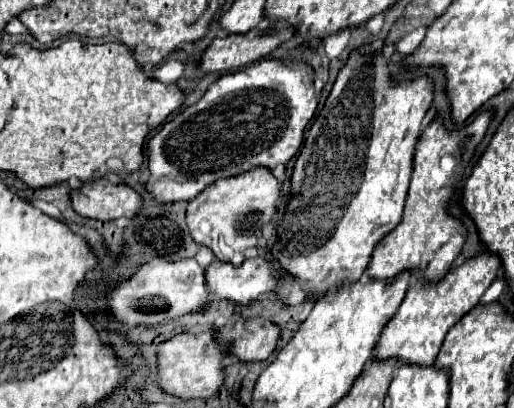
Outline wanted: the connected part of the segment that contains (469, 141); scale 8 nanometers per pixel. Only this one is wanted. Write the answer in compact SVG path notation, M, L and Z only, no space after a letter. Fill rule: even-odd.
M487 109L479 113L473 123L463 125L459 129L447 129L443 123L443 117L437 117L429 123L429 127L423 131L417 147L415 147L415 159L413 159L413 177L409 185L409 195L403 211L401 223L375 247L371 263L367 267L369 275L375 279L389 279L405 269L419 269L421 277L439 281L455 261L455 257L461 253L461 247L465 243L465 235L461 233L463 223L449 215L449 199L455 193L455 187L465 171L465 167L471 163L475 149L483 141L491 121L495 117L495 109ZM443 155L453 155L457 165L453 173L445 173L439 167L439 159Z

